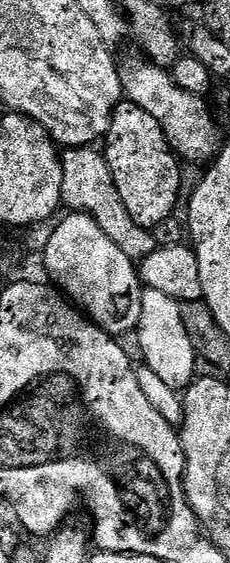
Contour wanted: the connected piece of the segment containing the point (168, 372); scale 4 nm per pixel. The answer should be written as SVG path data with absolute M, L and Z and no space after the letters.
M147 288L142 291L140 304L135 335L137 334L144 365L151 368L151 372L171 389L175 391L186 389L194 379L193 364L196 364L197 357L190 337L182 327L180 303L169 296L164 296L163 292Z

